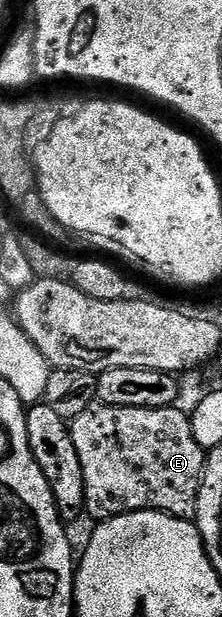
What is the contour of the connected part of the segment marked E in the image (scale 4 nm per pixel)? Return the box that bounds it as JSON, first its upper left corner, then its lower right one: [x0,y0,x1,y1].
[70,403,206,522]

